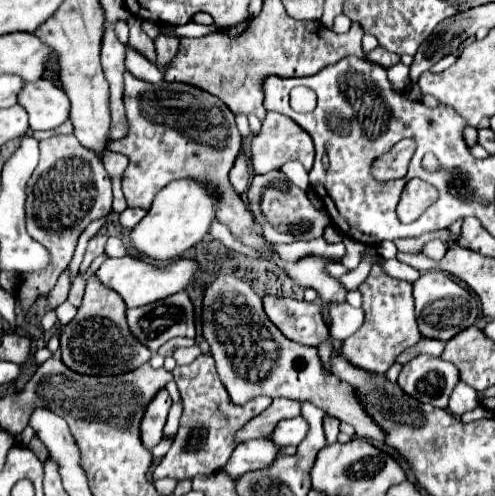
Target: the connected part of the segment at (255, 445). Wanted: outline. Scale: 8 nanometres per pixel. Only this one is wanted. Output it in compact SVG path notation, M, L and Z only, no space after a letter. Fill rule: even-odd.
M252 439L246 441L246 445L238 445L232 457L228 459L228 465L220 471L230 473L230 477L240 477L248 471L266 467L268 463L274 461L274 455L276 455L276 445L272 445L272 441Z

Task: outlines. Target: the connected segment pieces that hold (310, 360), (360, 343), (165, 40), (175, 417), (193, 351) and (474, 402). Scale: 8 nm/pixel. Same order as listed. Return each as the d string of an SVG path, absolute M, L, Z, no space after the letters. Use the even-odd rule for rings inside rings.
M234 275L206 279L202 299L202 335L212 349L218 375L236 405L244 405L258 395L270 395L272 399L286 397L300 403L312 401L328 415L350 423L358 437L384 443L384 429L364 413L364 405L356 401L356 389L324 369L316 347L306 347L286 339L280 329L268 321L262 297L246 281ZM274 369L276 373L272 375ZM270 375L272 379L264 385Z
M374 265L366 281L358 287L358 291L362 293L362 309L366 313L364 325L360 327L360 333L354 333L352 337L342 341L338 353L358 369L370 373L386 373L388 367L396 361L396 357L404 349L416 345L422 337L414 317L412 285L408 281L400 281L386 275L380 265Z
M160 33L160 35L154 39L154 45L156 45L156 53L158 53L158 63L156 63L156 65L158 65L160 69L164 69L164 67L174 59L180 41L178 41L178 37L174 37L174 35L164 35L164 33Z
M172 403L170 415L168 415L168 421L166 421L166 427L164 427L164 437L166 437L166 439L170 439L170 437L176 435L180 415L182 415L182 405L180 405L180 403Z
M194 345L194 347L188 347L188 349L176 349L172 357L176 359L176 365L186 365L186 363L192 363L198 355L200 355L200 347Z
M462 381L456 385L456 389L452 389L450 401L448 401L448 411L454 415L462 415L466 411L472 411L474 407L478 407L478 397L476 391L470 385L464 385Z

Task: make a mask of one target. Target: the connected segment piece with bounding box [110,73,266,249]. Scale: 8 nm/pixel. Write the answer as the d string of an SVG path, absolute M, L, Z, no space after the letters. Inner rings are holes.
M130 73L124 75L124 103L130 133L112 143L112 151L130 159L124 173L122 191L128 207L150 209L152 199L174 179L196 179L200 183L212 183L218 189L216 215L230 231L246 245L256 249L264 247L260 225L256 225L250 209L240 195L232 189L228 173L240 153L242 137L234 123L234 113L214 95L186 83L146 83Z

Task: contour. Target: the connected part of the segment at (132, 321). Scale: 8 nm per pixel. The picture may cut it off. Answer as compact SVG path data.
M184 291L166 297L162 301L144 305L144 307L136 307L136 309L128 309L126 313L128 317L128 325L134 333L134 337L146 345L150 351L158 351L158 347L162 343L166 343L172 337L194 337L196 335L196 327L194 327L194 307L192 301L188 299L188 295Z

